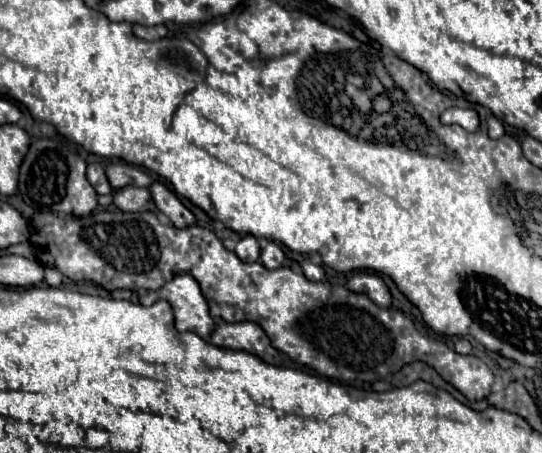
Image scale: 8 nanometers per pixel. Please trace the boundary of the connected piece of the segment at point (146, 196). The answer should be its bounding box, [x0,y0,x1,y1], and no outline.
[114,185,156,211]

